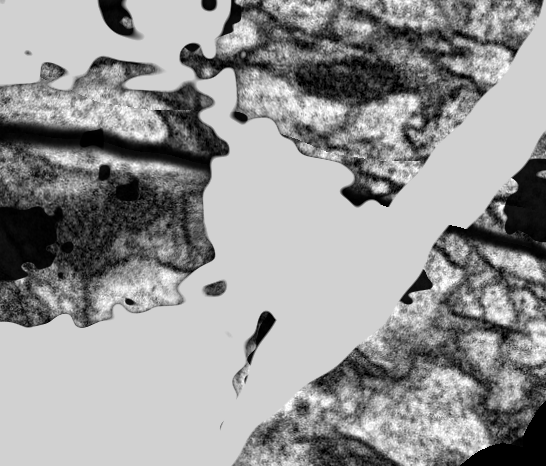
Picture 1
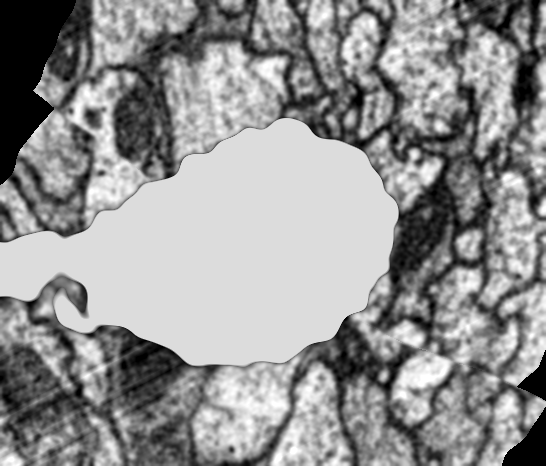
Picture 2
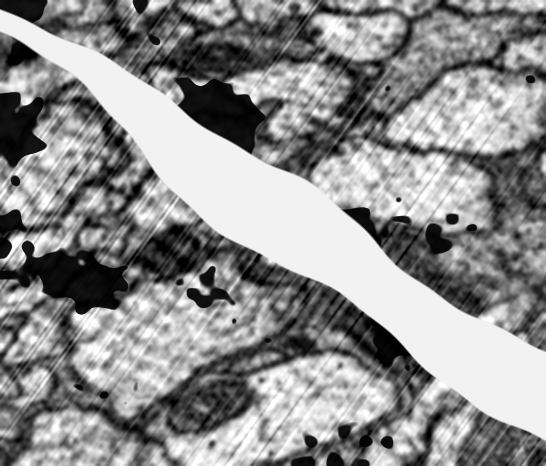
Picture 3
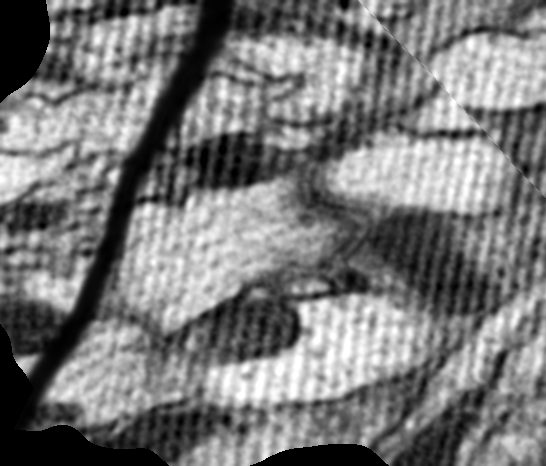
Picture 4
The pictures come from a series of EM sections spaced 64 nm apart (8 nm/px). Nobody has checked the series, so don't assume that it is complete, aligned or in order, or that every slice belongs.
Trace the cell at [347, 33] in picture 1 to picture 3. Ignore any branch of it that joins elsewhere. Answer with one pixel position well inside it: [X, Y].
[219, 10]

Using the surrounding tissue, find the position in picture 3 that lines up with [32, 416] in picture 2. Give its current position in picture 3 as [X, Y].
[508, 439]

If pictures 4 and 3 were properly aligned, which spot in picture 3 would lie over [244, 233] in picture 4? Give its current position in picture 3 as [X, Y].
[184, 322]

